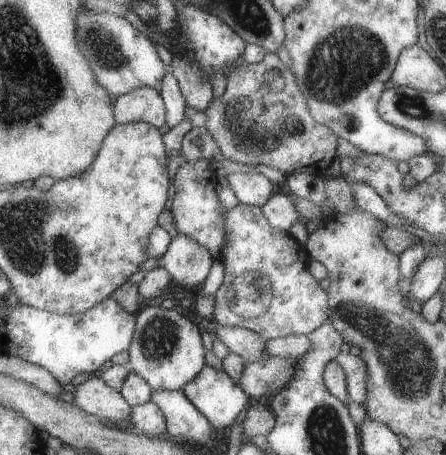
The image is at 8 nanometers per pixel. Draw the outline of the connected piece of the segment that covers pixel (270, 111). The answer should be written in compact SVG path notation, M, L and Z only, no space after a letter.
M267 53L257 63L240 60L230 68L226 77L226 90L219 97L214 97L204 111L205 127L215 138L224 159L228 158L228 160L252 166L264 165L280 171L284 177L300 168L315 166L324 170L331 165L330 160L336 154L338 138L332 129L320 124L311 115L311 109L308 108L307 99L299 87L294 70L290 70L290 67L286 68L276 53Z

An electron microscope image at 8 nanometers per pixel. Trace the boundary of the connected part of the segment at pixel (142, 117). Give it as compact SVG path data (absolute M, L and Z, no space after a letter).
M151 88L120 95L115 102L117 120L120 124L142 121L160 128L167 121L167 110L164 110L162 99L158 91Z

